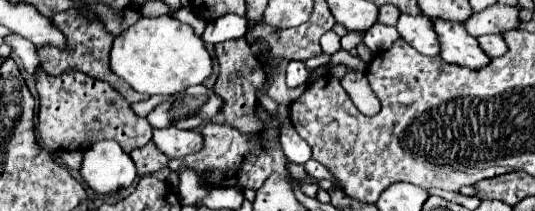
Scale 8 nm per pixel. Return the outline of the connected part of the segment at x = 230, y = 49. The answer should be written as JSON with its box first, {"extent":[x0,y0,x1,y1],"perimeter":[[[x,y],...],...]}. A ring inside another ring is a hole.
{"extent":[212,37,266,135],"perimeter":[[[244,37],[216,43],[214,51],[216,51],[218,67],[220,67],[214,91],[224,99],[224,111],[220,111],[220,115],[216,119],[212,119],[212,123],[230,125],[244,135],[252,135],[252,133],[260,131],[266,123],[264,123],[264,119],[260,119],[260,113],[256,111],[258,101],[256,101],[254,91],[260,89],[266,83],[266,73],[264,73],[262,65],[258,63],[254,53],[250,51],[248,41]]]}

